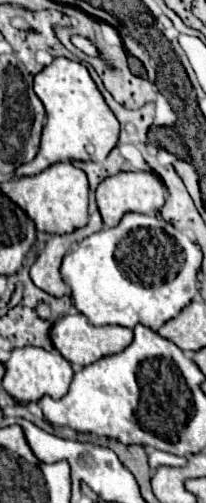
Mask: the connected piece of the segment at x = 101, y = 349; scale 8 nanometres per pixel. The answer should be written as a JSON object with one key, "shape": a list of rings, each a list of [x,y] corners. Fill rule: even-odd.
{"shape":[[[68,313],[64,317],[60,317],[50,331],[50,339],[54,343],[54,347],[60,351],[60,355],[64,359],[68,359],[72,365],[90,365],[94,361],[98,361],[100,357],[112,355],[122,351],[124,347],[128,347],[132,343],[132,329],[122,327],[122,325],[102,325],[96,327],[92,323],[88,323],[88,319],[82,313]]]}

